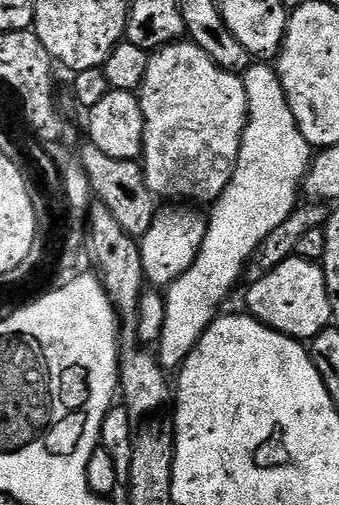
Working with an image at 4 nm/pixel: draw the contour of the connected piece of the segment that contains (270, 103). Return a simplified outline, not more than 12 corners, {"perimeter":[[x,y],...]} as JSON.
{"perimeter":[[278,72],[242,74],[247,126],[192,267],[165,291],[175,371],[265,235],[297,208],[313,146]]}

